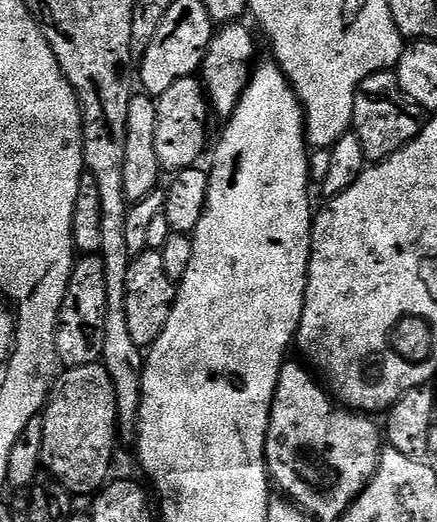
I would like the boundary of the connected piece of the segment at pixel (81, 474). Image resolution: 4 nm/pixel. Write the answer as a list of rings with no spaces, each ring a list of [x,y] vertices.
[[[98,361],[62,370],[53,381],[40,418],[43,421],[42,468],[60,481],[70,495],[92,496],[110,482],[113,446],[119,443],[119,420],[115,385],[104,363]]]

